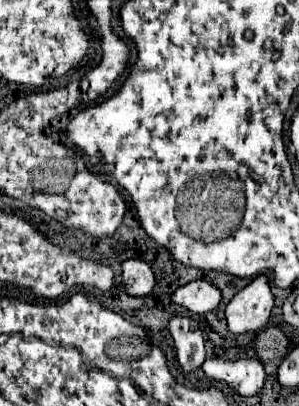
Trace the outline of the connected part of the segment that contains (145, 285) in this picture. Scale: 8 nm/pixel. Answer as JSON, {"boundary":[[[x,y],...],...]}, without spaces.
{"boundary":[[[125,260],[123,262],[123,288],[131,296],[145,296],[155,286],[155,274],[151,266],[143,260]]]}

